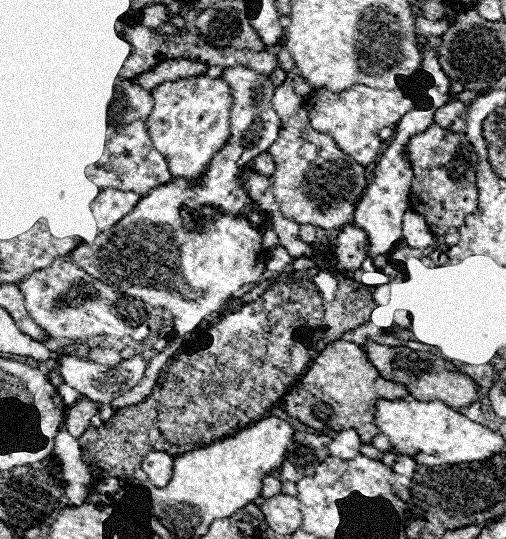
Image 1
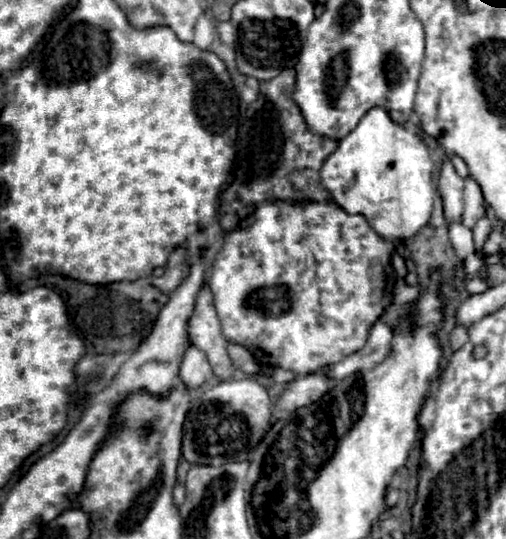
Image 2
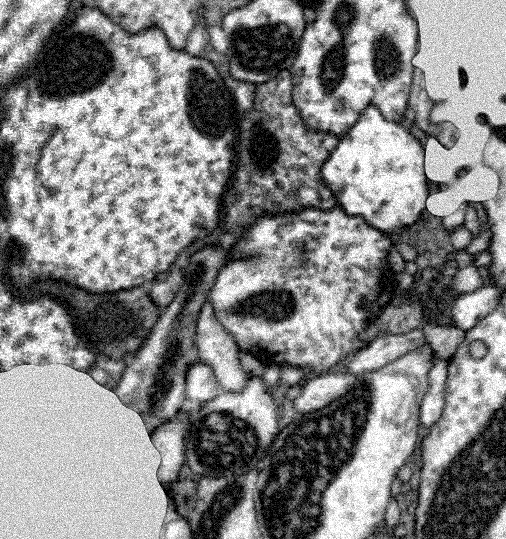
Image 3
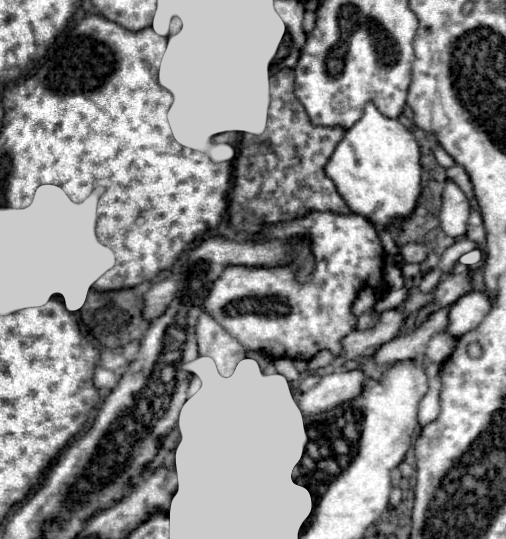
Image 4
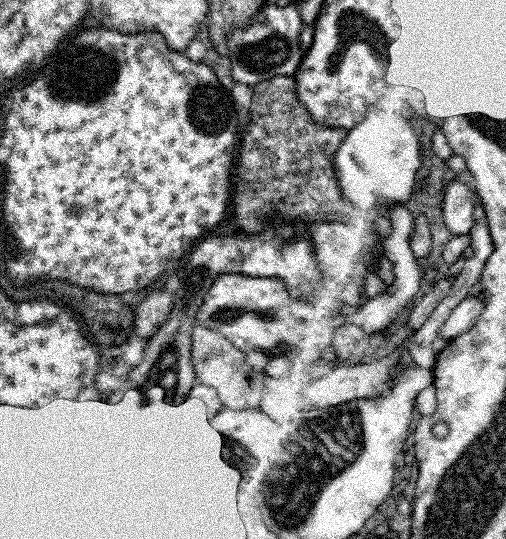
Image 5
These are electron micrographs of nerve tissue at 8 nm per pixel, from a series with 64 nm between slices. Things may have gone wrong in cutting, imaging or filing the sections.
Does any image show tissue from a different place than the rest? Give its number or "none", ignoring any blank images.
1

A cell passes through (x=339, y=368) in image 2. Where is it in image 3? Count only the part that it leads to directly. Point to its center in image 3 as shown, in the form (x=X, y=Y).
(x=386, y=348)

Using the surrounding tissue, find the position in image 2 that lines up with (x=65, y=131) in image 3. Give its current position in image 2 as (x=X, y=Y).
(x=69, y=119)

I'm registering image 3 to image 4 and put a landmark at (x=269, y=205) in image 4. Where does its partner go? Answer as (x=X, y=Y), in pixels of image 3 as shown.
(x=269, y=205)

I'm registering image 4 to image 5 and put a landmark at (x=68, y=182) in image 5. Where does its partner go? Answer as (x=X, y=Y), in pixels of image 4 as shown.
(x=71, y=175)

